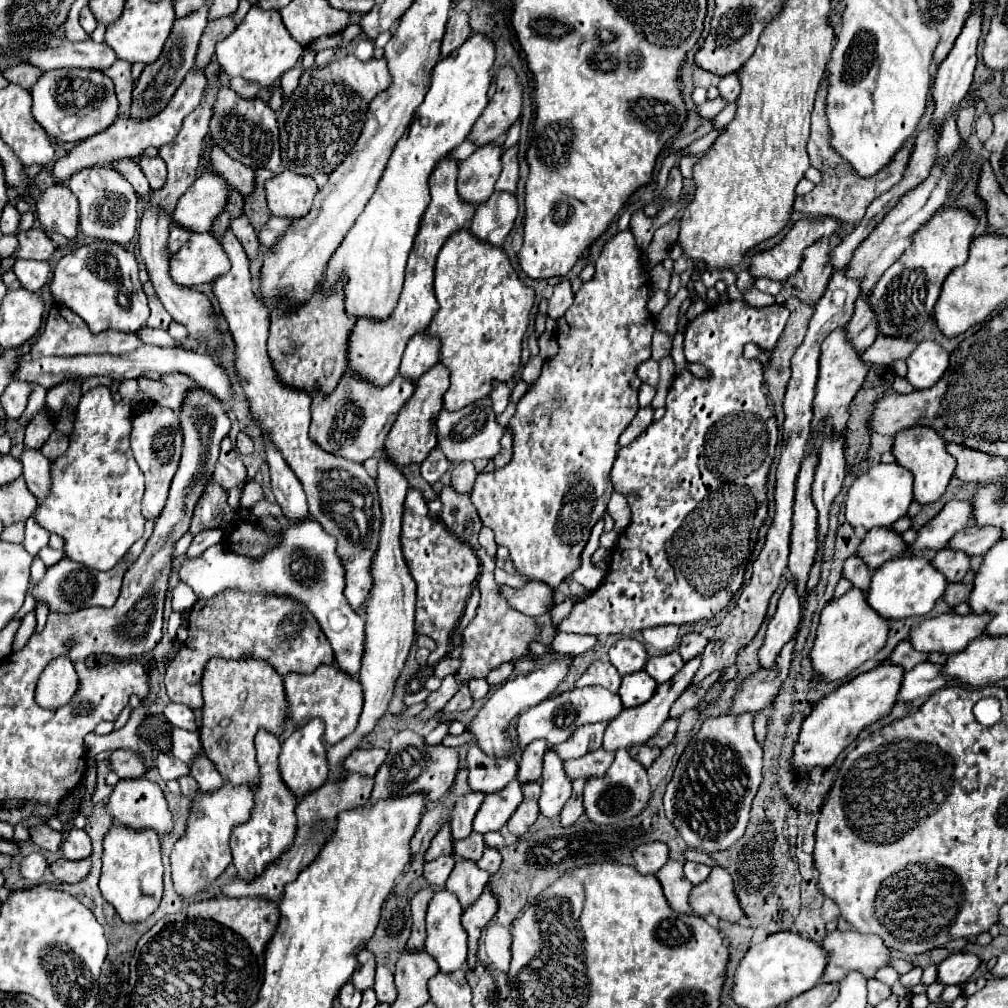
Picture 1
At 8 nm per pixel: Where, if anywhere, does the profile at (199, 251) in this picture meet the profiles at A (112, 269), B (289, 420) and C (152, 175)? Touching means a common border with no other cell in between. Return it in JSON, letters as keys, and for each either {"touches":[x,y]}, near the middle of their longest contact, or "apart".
{"A":"apart","B":{"touches":[227,257]},"C":"apart"}

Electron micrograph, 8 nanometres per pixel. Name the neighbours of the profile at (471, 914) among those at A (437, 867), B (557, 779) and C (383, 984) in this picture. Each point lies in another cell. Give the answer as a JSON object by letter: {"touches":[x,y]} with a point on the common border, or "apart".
{"A":"apart","B":"apart","C":"apart"}

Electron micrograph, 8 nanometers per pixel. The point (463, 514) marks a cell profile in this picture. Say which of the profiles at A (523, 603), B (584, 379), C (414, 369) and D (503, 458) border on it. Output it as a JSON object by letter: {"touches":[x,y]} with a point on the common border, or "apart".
{"A":"apart","B":{"touches":[475,509]},"C":"apart","D":"apart"}

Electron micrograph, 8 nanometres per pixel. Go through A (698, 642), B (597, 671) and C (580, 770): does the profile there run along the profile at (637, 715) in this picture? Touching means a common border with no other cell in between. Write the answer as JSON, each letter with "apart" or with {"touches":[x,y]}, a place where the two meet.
{"A":{"touches":[694,657]},"B":"apart","C":{"touches":[606,749]}}

